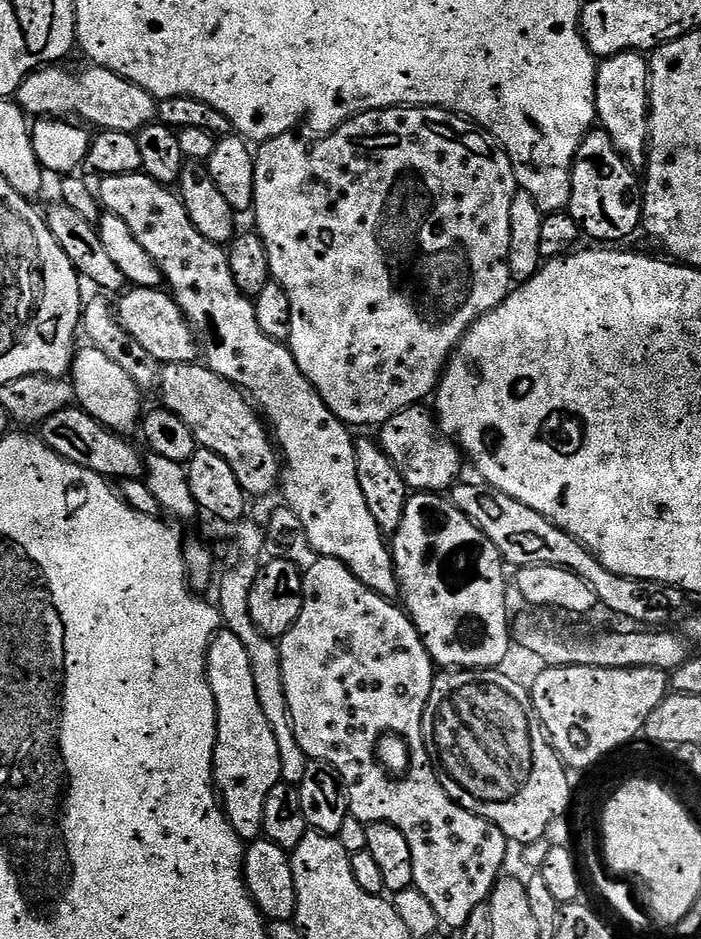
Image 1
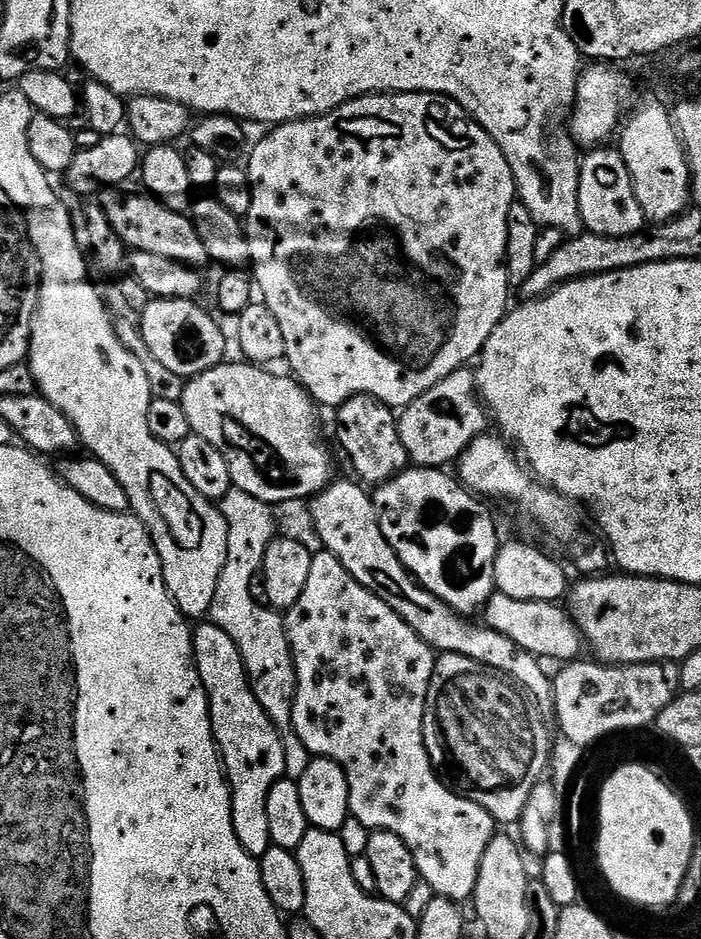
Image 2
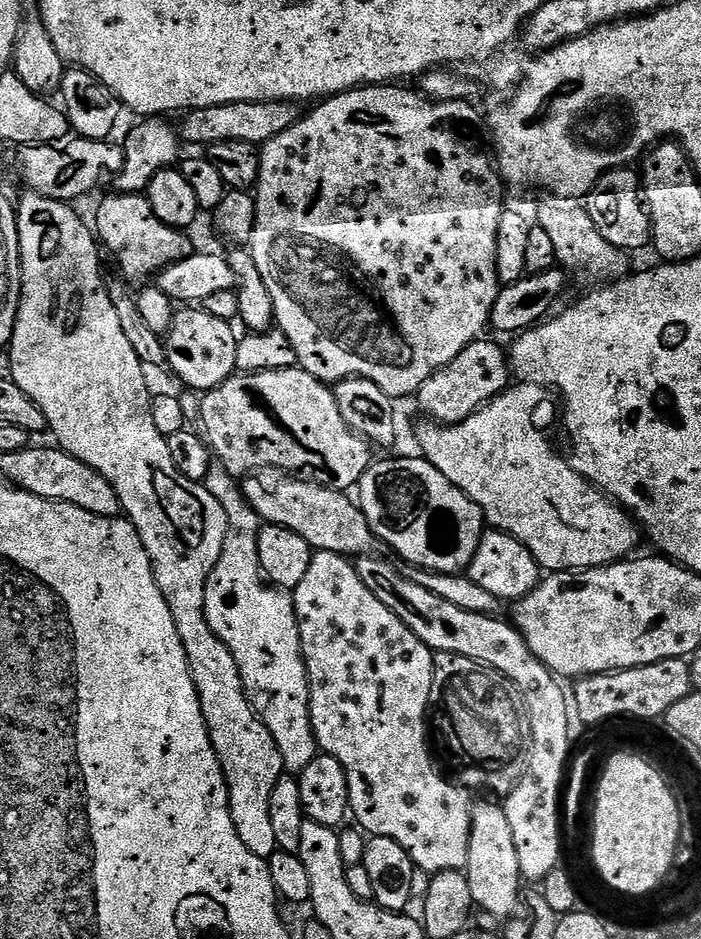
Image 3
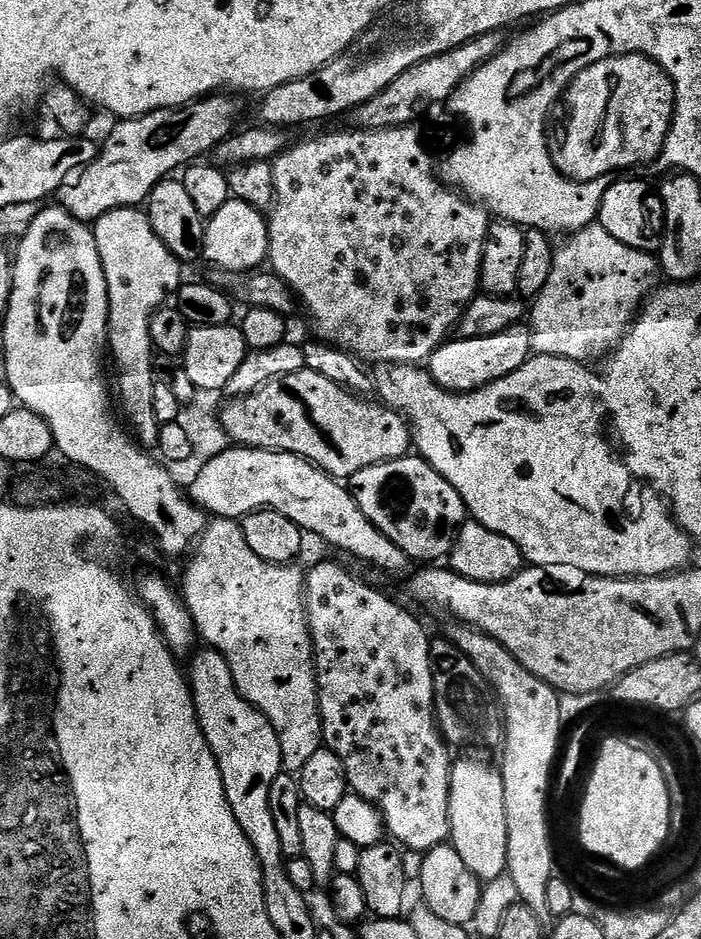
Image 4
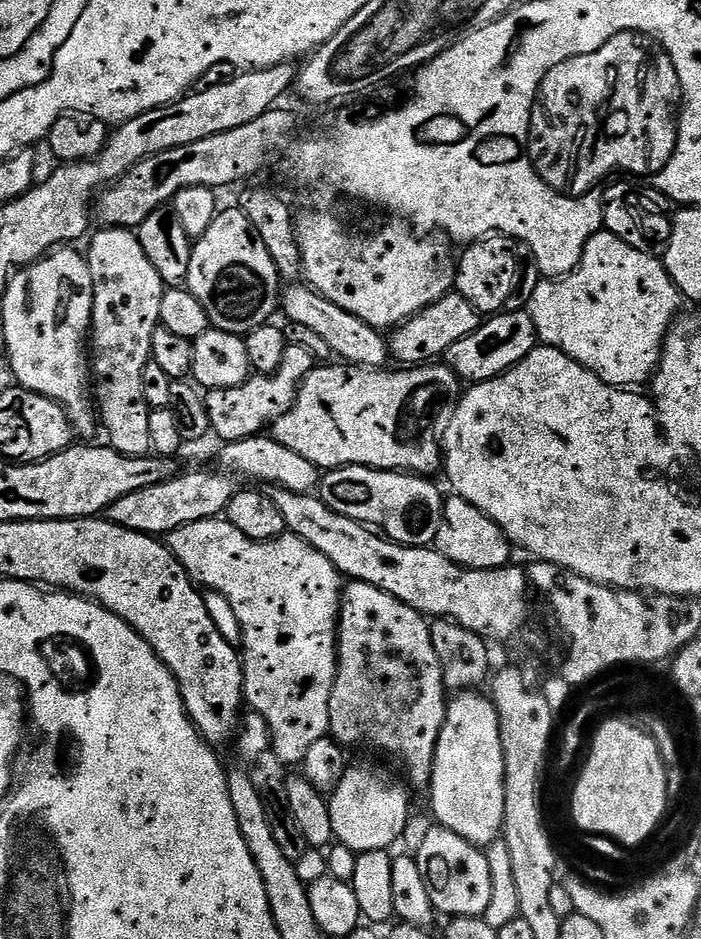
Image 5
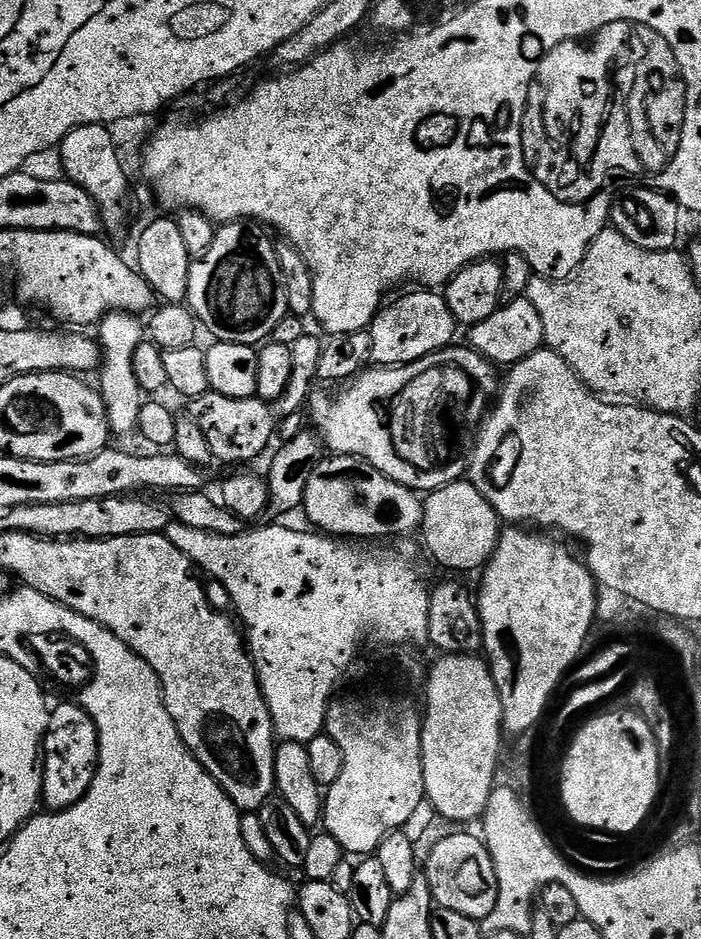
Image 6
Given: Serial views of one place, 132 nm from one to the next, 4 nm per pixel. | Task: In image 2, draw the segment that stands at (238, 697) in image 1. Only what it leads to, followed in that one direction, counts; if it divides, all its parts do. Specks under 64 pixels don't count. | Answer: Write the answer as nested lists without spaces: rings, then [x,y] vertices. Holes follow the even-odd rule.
[[[211,622],[200,625],[197,623],[192,633],[192,656],[196,660],[196,669],[202,686],[208,691],[212,733],[216,739],[216,747],[220,749],[220,758],[228,777],[228,787],[232,789],[234,834],[238,834],[238,842],[242,842],[242,846],[251,856],[259,858],[266,854],[268,848],[273,847],[270,826],[266,819],[266,798],[270,798],[270,786],[274,786],[274,782],[278,782],[284,776],[286,766],[284,743],[266,710],[262,710],[258,698],[254,698],[254,690],[250,686],[248,672],[242,662],[242,654],[234,638],[230,638],[226,630]]]

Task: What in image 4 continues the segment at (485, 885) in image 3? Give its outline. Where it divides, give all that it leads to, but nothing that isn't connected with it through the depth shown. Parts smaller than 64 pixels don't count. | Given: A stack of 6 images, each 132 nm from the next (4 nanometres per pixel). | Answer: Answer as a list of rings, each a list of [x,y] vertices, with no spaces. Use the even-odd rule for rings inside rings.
[[[456,760],[452,766],[450,786],[450,843],[482,882],[496,880],[508,870],[508,831],[504,777],[480,760]]]

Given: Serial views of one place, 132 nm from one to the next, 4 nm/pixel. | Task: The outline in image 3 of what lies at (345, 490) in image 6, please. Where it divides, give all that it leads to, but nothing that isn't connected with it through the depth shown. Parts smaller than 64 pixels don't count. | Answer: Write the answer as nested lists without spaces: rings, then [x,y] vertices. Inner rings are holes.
[[[408,456],[405,460],[380,460],[368,465],[364,471],[364,477],[361,478],[358,485],[358,503],[360,509],[364,511],[364,516],[368,519],[368,525],[372,528],[372,533],[376,536],[377,541],[389,544],[402,559],[405,560],[405,565],[414,568],[425,568],[427,572],[445,572],[446,574],[460,574],[463,573],[471,564],[478,546],[480,545],[481,538],[484,537],[486,531],[486,521],[482,509],[468,497],[458,486],[454,486],[454,482],[450,482],[450,478],[446,478],[446,474],[442,474],[433,466],[429,460]]]

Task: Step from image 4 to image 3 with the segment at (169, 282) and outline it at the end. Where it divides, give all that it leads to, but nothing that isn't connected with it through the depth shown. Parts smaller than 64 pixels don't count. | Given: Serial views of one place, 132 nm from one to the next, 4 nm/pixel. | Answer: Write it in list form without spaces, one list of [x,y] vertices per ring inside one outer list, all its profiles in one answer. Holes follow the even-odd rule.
[[[111,194],[100,204],[96,212],[94,232],[99,243],[116,255],[120,268],[129,276],[127,279],[140,280],[143,276],[155,277],[161,268],[173,261],[192,255],[194,245],[178,228],[166,226],[150,206],[144,194]]]

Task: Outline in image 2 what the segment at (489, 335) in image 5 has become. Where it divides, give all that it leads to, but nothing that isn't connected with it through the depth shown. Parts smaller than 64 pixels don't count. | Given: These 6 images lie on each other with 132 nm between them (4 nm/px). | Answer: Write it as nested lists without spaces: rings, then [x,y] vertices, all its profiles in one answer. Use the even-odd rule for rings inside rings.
[[[465,366],[442,378],[442,382],[426,390],[426,394],[422,394],[399,413],[398,434],[413,465],[443,469],[448,466],[444,464],[450,463],[451,460],[452,463],[459,461],[461,454],[479,436],[489,431],[490,416],[478,395],[478,384],[476,388],[476,376],[472,370],[471,367]]]

